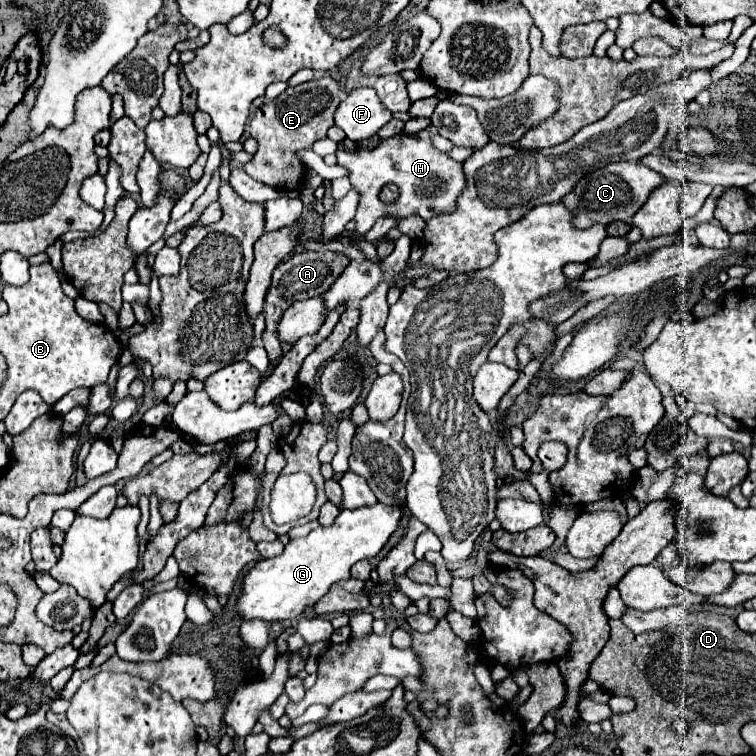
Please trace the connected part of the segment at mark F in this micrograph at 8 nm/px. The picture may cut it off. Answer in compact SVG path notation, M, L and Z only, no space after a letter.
M358 87L336 109L336 125L352 141L364 141L392 119L372 87Z

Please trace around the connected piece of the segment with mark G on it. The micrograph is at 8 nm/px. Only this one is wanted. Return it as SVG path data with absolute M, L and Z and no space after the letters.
M372 505L360 509L342 509L330 527L316 527L302 539L290 539L284 553L272 559L262 559L242 579L242 589L236 601L236 615L242 621L262 619L268 623L296 619L308 605L316 605L332 583L350 577L350 567L360 559L372 559L396 531L400 509L388 505Z

